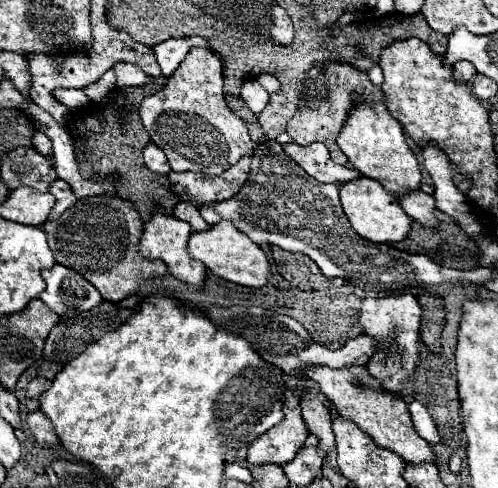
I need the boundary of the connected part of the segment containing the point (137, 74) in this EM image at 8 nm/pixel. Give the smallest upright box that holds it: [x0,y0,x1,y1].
[112,63,150,87]

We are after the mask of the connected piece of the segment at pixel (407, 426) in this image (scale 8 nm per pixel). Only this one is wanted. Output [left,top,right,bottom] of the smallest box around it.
[308,367,438,467]

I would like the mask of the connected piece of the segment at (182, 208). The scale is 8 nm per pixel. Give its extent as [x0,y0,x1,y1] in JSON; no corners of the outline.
[174,201,210,231]

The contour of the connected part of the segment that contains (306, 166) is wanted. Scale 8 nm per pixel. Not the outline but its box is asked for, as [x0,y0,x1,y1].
[284,143,360,183]

